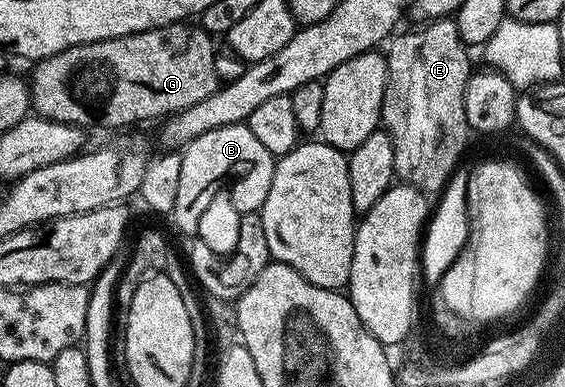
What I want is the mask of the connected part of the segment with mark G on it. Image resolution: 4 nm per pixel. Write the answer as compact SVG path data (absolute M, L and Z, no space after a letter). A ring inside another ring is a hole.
M174 24L172 26L162 26L160 30L144 30L138 34L128 34L122 38L108 38L98 42L84 42L78 46L67 48L55 56L47 56L36 63L31 77L31 106L40 117L50 118L56 122L66 122L68 126L79 126L90 128L89 126L121 126L117 128L129 128L132 122L145 122L148 118L164 119L171 114L178 114L181 110L191 108L199 104L199 100L207 100L219 88L217 77L215 76L215 60L217 54L213 50L214 39L199 24L185 26L189 24Z

